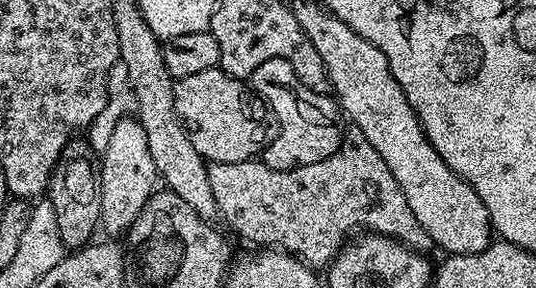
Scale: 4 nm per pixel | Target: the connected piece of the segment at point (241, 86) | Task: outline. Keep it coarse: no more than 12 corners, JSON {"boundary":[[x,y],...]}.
{"boundary":[[219,67],[177,80],[174,106],[213,164],[259,157],[268,105]]}

